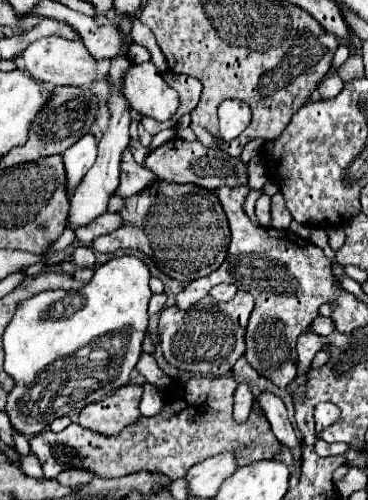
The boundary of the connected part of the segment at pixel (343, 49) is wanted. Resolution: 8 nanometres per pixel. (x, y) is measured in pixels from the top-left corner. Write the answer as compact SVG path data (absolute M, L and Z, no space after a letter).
M341 44L341 46L337 48L337 52L335 52L335 56L333 56L333 62L331 62L331 70L329 70L329 74L331 74L333 70L337 70L347 58L349 58L349 46L347 46L347 44Z

